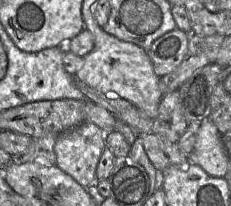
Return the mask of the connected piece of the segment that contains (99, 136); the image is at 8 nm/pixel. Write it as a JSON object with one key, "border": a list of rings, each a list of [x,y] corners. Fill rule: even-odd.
{"border":[[[85,121],[58,136],[54,145],[56,165],[87,188],[97,179],[97,166],[105,146],[103,129]]]}

